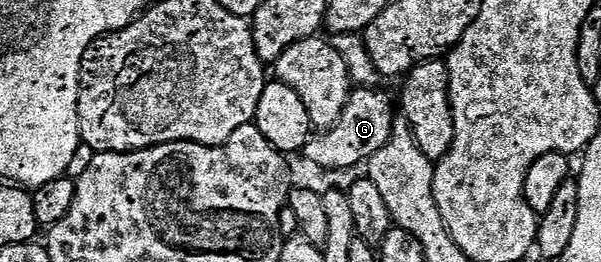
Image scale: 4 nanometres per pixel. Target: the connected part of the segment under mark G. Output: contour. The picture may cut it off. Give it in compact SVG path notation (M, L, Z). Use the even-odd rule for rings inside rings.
M358 88L351 93L348 104L336 125L323 129L319 136L311 137L304 157L322 170L350 170L362 161L373 159L390 145L390 135L396 123L396 106L379 88Z

